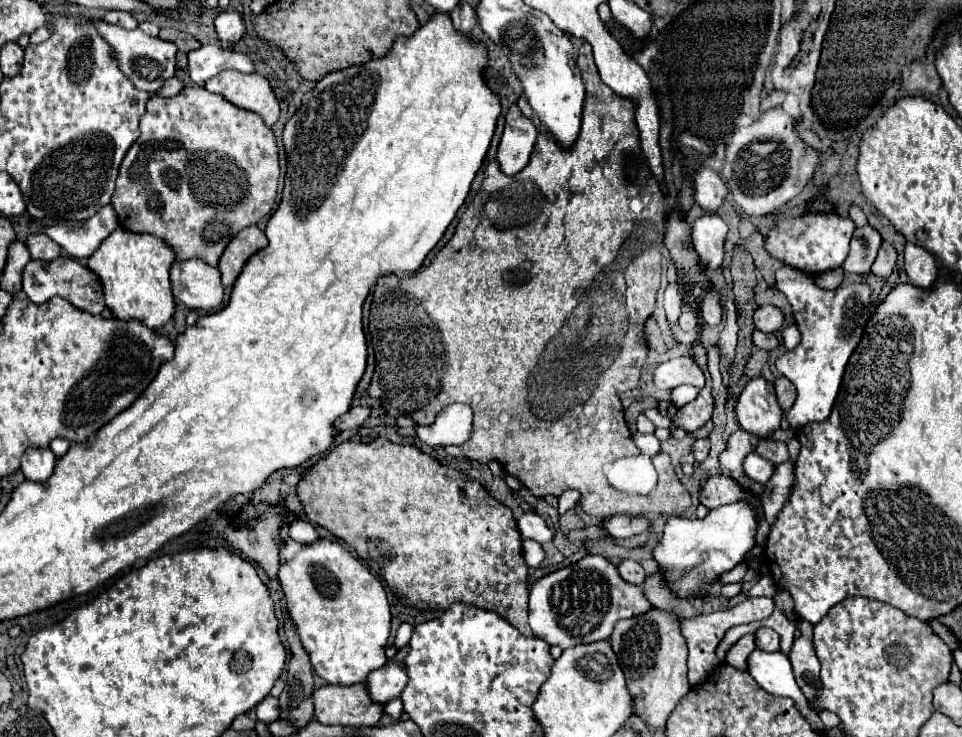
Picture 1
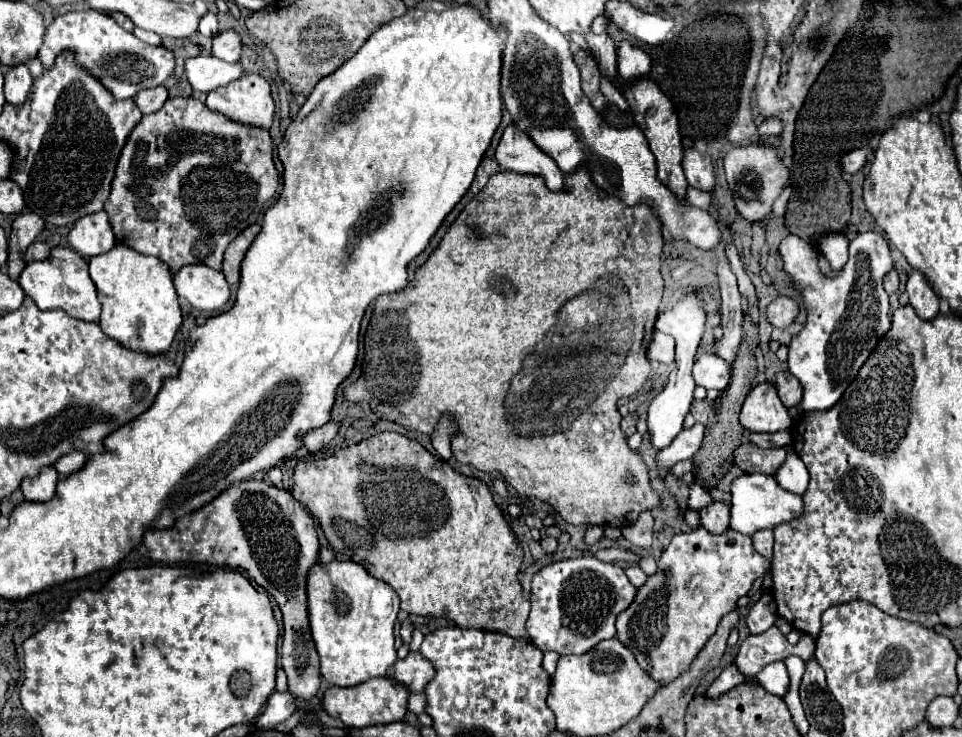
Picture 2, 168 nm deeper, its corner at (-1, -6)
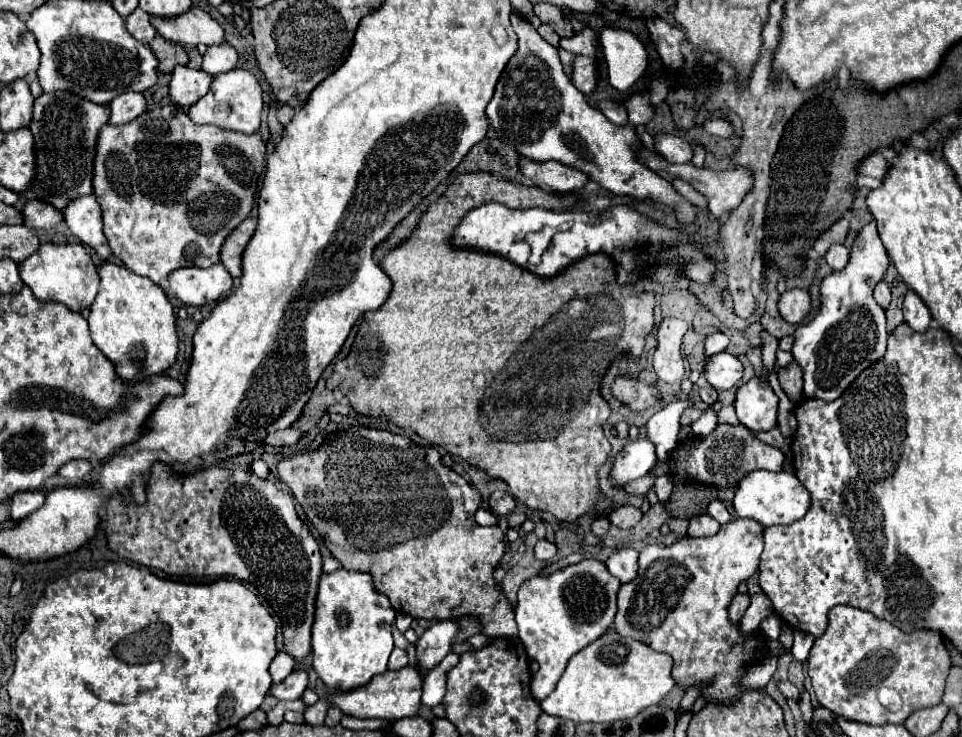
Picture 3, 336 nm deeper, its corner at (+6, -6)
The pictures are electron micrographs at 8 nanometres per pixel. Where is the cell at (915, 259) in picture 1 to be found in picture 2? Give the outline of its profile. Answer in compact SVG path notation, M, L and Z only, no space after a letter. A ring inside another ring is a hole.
M912 272L906 284L906 292L910 296L910 306L922 320L932 320L938 314L940 300L936 292L930 288L930 284L924 280L920 272Z

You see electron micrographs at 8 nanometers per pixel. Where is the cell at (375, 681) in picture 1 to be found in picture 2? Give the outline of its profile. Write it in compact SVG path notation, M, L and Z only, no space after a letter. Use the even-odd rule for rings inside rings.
M410 652L404 660L396 662L390 678L406 684L410 692L422 692L434 678L434 664L430 664L430 660L426 660L420 652Z

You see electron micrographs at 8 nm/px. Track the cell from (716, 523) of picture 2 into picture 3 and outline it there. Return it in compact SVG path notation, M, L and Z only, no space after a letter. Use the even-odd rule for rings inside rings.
M699 514L689 520L689 536L713 536L717 534L721 524L713 520L709 514Z

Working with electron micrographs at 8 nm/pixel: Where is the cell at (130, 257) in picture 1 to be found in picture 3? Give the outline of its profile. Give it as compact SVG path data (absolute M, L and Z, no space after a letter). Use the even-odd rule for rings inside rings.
M103 262L99 266L99 294L89 308L89 330L97 348L115 364L123 380L135 382L149 374L161 374L175 362L175 312L165 290L119 264Z

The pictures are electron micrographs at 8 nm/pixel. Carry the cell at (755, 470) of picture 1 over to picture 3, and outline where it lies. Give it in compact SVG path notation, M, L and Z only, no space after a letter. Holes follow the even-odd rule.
M755 470L747 474L735 490L733 508L737 518L749 518L759 522L763 528L775 524L793 524L805 516L809 510L809 492L803 484L793 476L793 472L767 472Z

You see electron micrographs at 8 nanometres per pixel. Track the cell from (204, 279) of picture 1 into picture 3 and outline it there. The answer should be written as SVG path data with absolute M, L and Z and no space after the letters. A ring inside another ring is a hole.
M215 264L207 270L203 270L203 268L179 268L179 270L169 274L171 292L187 306L203 306L209 302L217 302L231 290L231 286L233 286L233 280L231 280L229 272L223 268L223 264Z

